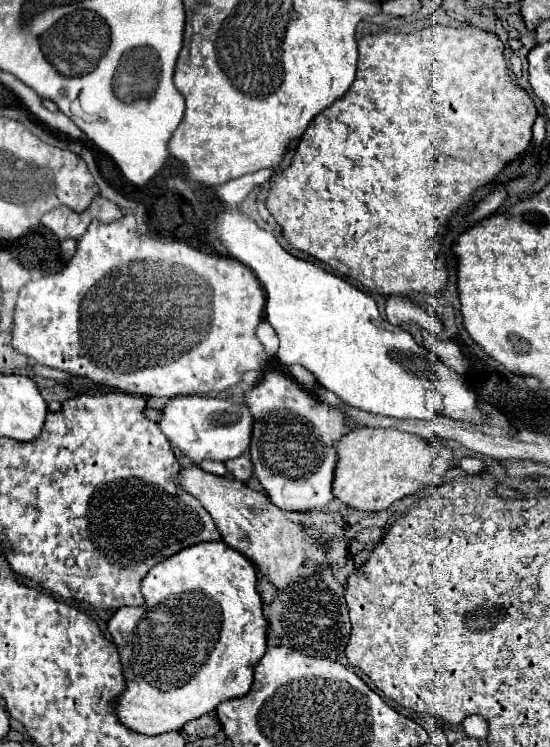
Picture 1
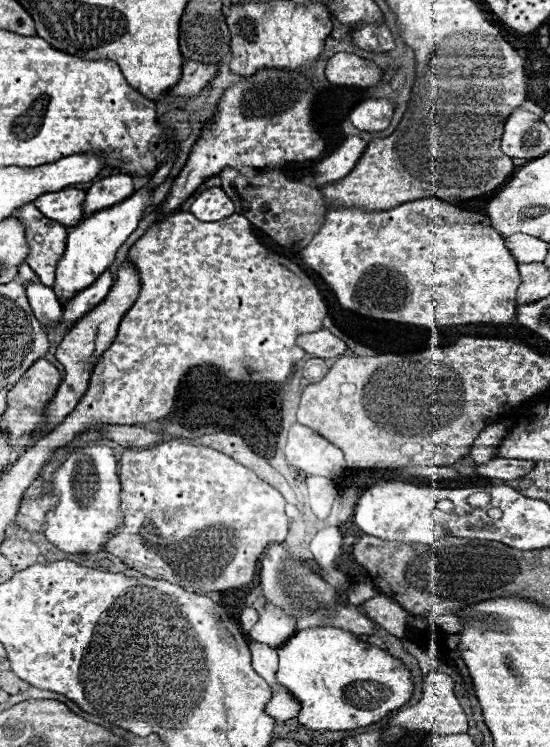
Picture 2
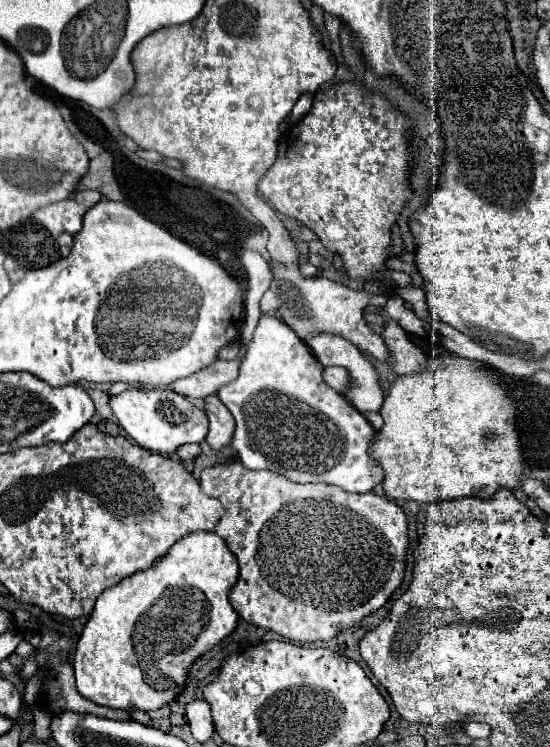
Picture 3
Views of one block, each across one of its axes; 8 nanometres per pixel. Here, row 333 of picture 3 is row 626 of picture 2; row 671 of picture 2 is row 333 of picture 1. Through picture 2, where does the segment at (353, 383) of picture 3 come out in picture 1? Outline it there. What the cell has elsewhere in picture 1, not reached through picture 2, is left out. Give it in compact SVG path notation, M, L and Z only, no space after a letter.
M264 168L216 188L216 196L232 208L216 218L216 236L232 258L256 274L266 294L266 320L280 338L278 362L284 366L302 364L316 376L318 384L332 390L346 404L366 412L392 414L396 418L424 418L426 390L436 390L444 402L444 416L482 424L484 414L476 406L476 394L466 386L462 374L446 368L436 354L418 346L408 332L384 320L370 294L312 262L288 254L270 232L264 232L236 210L274 172L274 168Z

